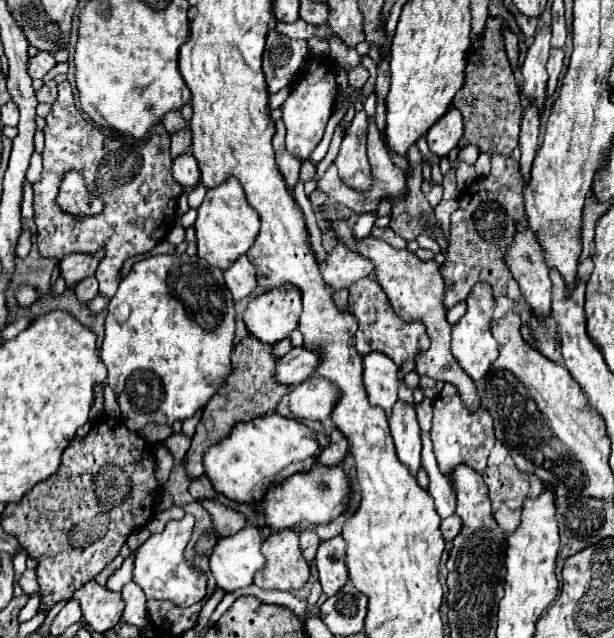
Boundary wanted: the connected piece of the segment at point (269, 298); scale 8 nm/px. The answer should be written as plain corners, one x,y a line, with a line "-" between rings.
294,286
268,290
250,300
244,312
244,324
264,344
276,344
290,336
302,312
302,300

